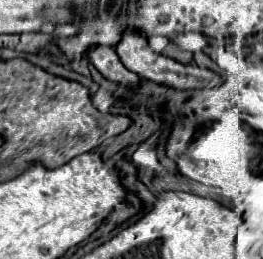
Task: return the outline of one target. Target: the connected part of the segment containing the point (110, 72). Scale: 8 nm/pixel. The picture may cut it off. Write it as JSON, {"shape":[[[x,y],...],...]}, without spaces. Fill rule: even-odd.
{"shape":[[[93,46],[87,50],[87,56],[105,78],[127,84],[127,86],[139,84],[139,76],[121,64],[113,46]]]}

